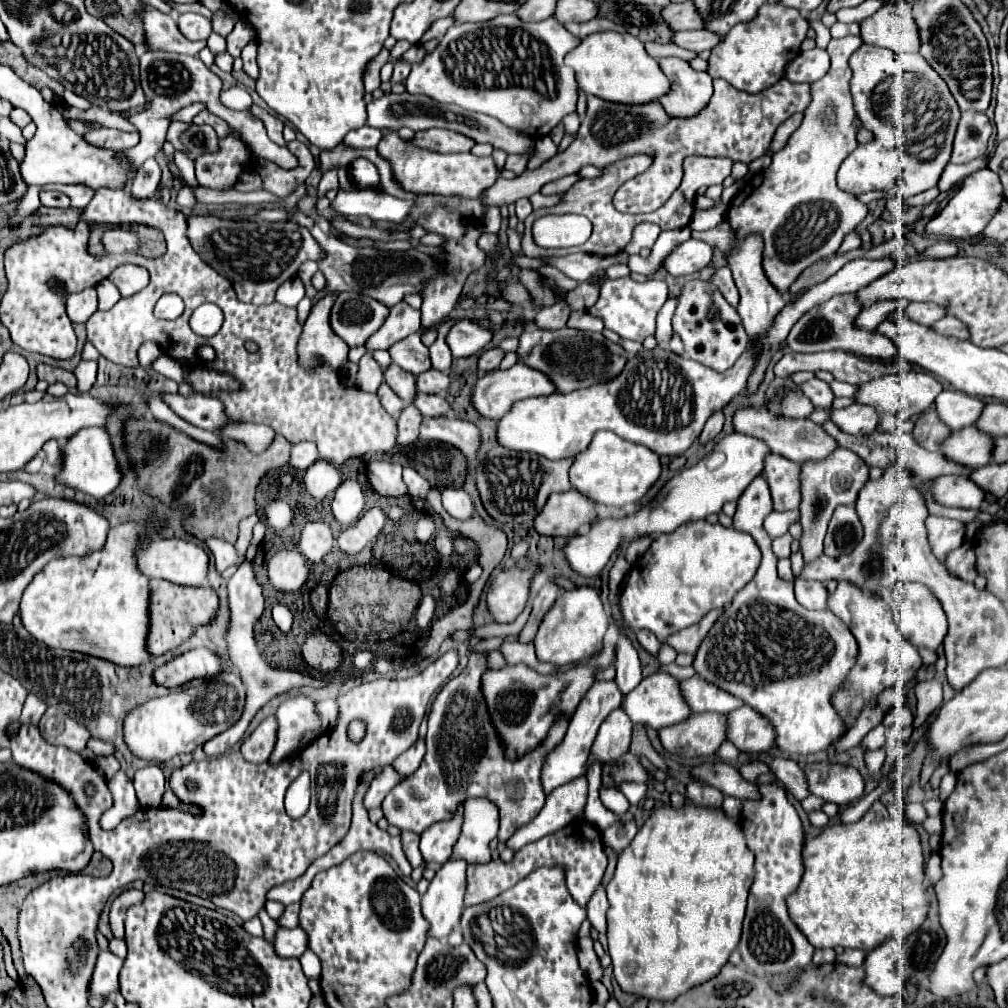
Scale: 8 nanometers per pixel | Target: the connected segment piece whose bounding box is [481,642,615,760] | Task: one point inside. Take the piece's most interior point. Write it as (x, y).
(523, 705)

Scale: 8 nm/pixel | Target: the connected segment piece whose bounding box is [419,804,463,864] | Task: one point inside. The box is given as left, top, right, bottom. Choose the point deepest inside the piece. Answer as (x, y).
(437, 843)

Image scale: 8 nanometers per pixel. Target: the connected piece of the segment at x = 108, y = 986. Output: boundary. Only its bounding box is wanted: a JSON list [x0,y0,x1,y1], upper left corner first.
[91,950,123,998]

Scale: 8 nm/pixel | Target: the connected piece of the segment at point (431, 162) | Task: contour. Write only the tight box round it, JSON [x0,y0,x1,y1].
[377,132,501,198]

